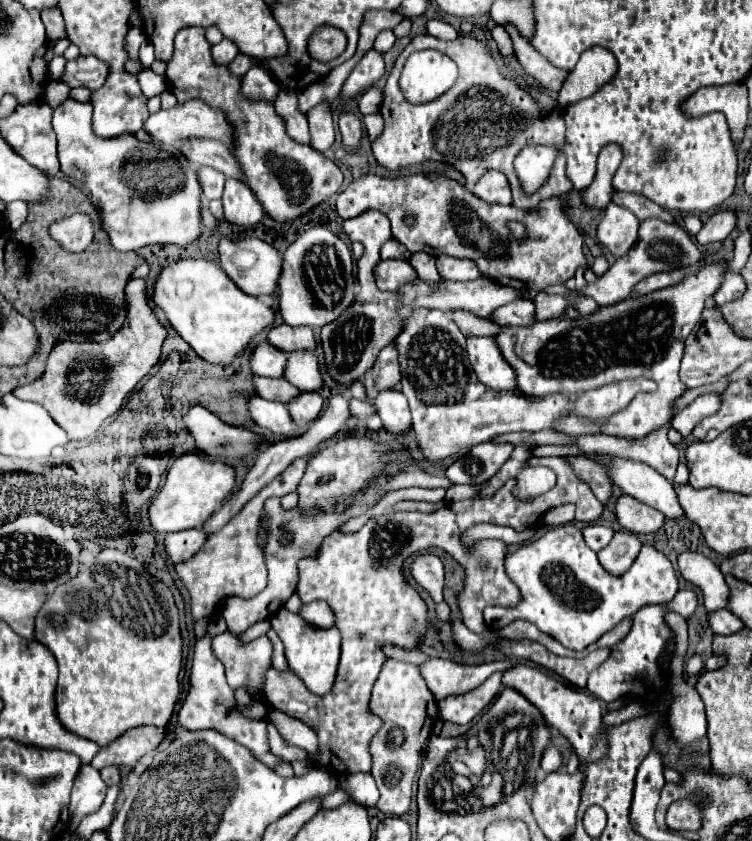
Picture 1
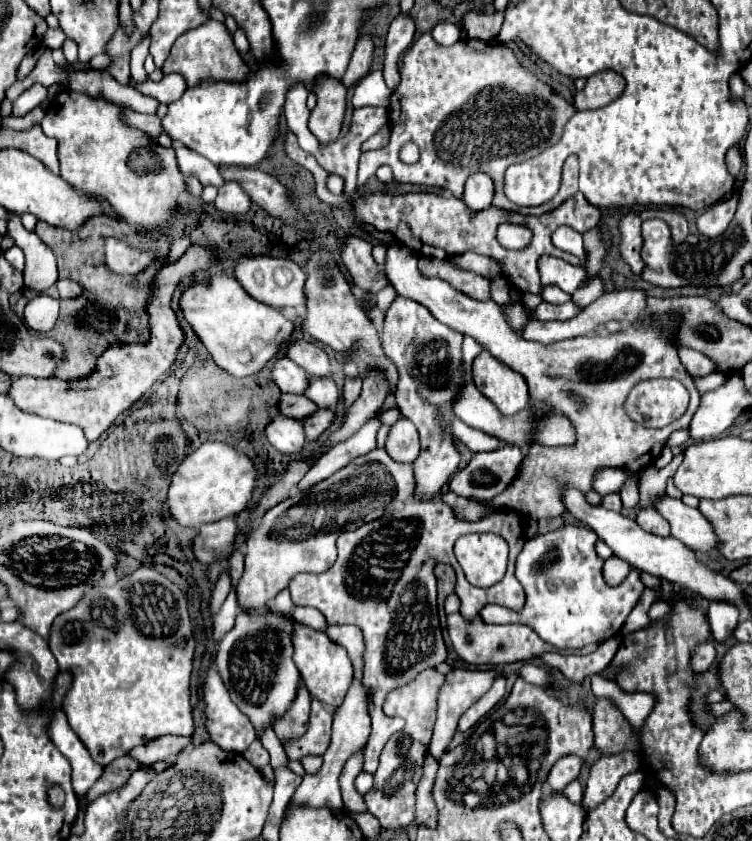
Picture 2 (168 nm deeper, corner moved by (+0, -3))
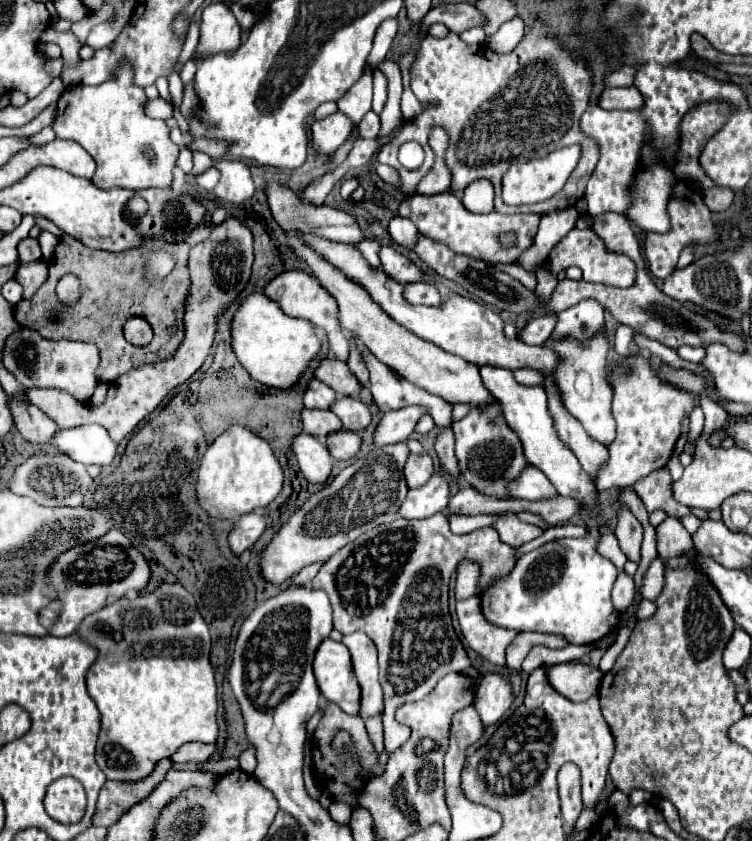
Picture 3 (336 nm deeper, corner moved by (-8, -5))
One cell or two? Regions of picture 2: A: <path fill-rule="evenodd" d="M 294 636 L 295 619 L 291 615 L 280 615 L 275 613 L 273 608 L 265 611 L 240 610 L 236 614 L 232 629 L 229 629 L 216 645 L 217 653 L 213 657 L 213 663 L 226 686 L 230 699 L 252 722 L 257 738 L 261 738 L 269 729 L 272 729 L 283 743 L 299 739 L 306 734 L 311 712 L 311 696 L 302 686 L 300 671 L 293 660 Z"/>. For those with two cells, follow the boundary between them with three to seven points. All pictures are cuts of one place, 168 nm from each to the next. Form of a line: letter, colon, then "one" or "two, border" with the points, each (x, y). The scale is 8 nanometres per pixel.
A: two, border (301, 685), (289, 707), (273, 724), (272, 728)

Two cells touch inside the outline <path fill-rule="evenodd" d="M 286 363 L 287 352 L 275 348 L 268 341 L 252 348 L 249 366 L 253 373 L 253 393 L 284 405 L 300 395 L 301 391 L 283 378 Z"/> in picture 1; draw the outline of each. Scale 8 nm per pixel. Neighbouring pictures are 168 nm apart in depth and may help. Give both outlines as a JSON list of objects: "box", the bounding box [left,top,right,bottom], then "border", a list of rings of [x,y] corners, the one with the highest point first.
[{"box":[249,341,287,378],"border":[[[268,341],[260,342],[249,354],[249,366],[253,375],[282,378],[286,363],[287,352],[275,348]]]},{"box":[253,375,300,404],"border":[[[253,375],[253,393],[267,400],[283,402],[287,404],[289,400],[300,395],[300,390],[296,386],[289,384],[288,380],[282,378],[267,378]]]}]

